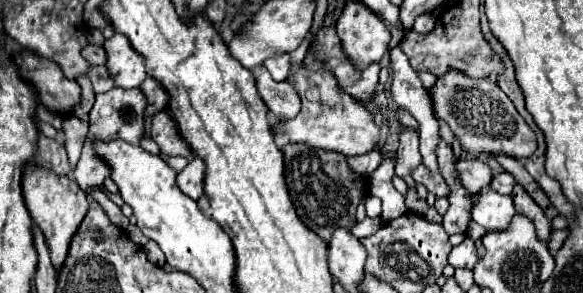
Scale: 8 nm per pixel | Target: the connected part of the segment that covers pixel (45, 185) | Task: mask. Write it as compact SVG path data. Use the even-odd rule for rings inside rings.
M29 166L29 168L25 168L23 198L25 198L27 210L33 218L33 222L45 234L45 242L47 242L49 252L51 252L51 262L55 266L55 274L59 274L63 264L65 264L65 258L69 254L71 240L77 234L77 228L81 226L81 222L89 210L87 194L79 188L79 184L75 180L69 180L67 176L57 176L49 170Z

